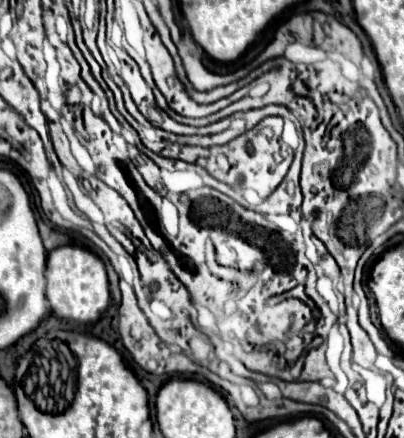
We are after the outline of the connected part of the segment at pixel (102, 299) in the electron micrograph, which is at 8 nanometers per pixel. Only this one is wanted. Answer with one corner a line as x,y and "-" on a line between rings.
60,246
48,254
46,262
46,298
52,314
62,320
74,320
80,324
98,322
110,304
110,286
102,260
88,250
76,246

